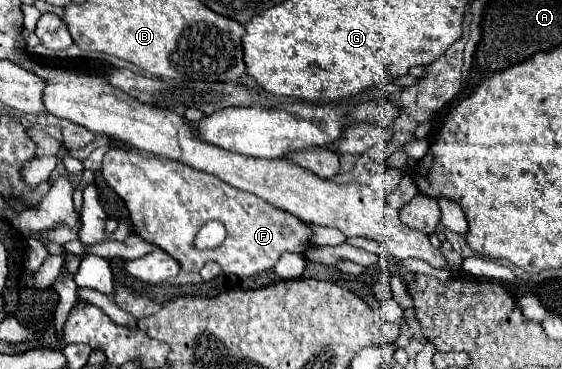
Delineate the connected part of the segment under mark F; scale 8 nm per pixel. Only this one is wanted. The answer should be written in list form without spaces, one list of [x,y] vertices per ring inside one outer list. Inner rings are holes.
[[[111,148],[103,158],[103,178],[123,198],[135,234],[165,250],[185,272],[199,272],[207,262],[215,260],[225,274],[253,276],[271,270],[283,252],[295,252],[303,260],[309,260],[307,250],[313,246],[311,228],[303,220],[287,212],[277,212],[265,200],[237,192],[237,188],[215,176],[197,172],[181,162]],[[209,220],[223,222],[227,236],[213,250],[197,250],[195,236]]]

